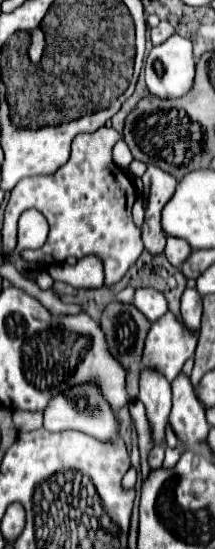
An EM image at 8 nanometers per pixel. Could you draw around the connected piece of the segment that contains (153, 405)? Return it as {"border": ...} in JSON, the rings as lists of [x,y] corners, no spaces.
{"border":[[[143,367],[139,399],[147,409],[147,417],[153,427],[155,445],[161,443],[165,437],[165,425],[171,413],[171,397],[173,397],[171,383],[165,379],[165,375],[153,367]]]}

